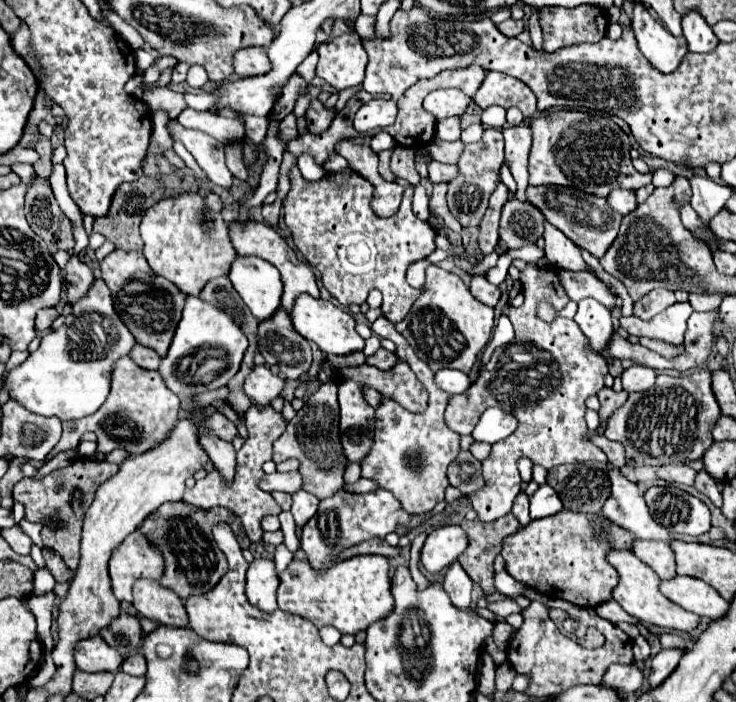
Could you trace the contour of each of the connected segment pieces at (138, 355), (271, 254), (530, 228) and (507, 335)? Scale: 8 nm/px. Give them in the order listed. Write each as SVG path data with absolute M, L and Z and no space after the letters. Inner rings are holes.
M136 344L136 346L132 348L130 358L132 358L140 368L144 368L144 370L158 370L158 364L160 364L160 360L162 360L154 350L150 350L150 348L146 348L146 346L140 346L140 344Z
M232 222L230 224L230 238L232 238L232 244L236 248L236 252L240 256L258 256L258 258L264 258L268 260L270 264L274 264L280 274L282 274L282 282L284 282L284 294L282 294L282 308L286 312L290 312L290 308L294 306L294 300L300 296L300 294L310 294L312 298L320 298L320 292L318 292L318 284L316 284L316 276L310 268L310 264L304 264L296 252L292 252L292 248L288 246L288 242L276 232L272 230L268 224L258 224L258 222L248 222L246 226L240 226L238 222Z
M512 198L502 208L498 232L500 232L500 240L510 250L522 248L524 244L532 244L542 236L544 216L536 206Z
M501 315L498 318L497 326L494 328L492 339L488 342L481 358L481 365L486 364L493 353L493 351L504 344L510 344L514 340L514 329L506 315Z

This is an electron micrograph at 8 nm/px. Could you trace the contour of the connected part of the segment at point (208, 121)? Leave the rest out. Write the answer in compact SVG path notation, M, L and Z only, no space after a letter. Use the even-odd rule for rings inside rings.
M186 108L178 116L178 122L184 128L196 128L196 130L210 134L222 144L232 142L232 140L240 140L246 130L246 124L238 118L222 118L214 112L196 112L192 108Z

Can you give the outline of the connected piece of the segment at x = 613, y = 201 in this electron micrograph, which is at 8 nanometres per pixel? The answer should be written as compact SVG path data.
M616 188L616 190L612 190L610 196L608 196L608 204L610 204L610 208L618 210L618 212L624 214L624 216L630 214L630 212L638 206L634 190L624 190L624 188Z

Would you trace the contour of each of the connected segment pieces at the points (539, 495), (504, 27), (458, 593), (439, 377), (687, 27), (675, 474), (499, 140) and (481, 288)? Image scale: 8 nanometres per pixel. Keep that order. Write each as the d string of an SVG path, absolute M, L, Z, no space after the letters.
M548 484L538 486L538 490L530 496L530 518L532 520L558 514L560 510L562 510L562 502L556 496L554 488L550 488Z
M508 18L508 20L500 22L496 28L498 28L504 36L512 38L512 36L518 36L518 34L524 30L524 24L522 24L522 20L512 20L512 18Z
M454 562L448 570L446 570L446 578L444 578L444 590L448 592L448 596L452 598L452 604L456 608L462 608L464 612L470 612L474 616L478 616L478 612L472 608L472 580L470 576L460 568L458 562Z
M446 368L446 370L436 372L436 384L448 394L462 394L470 388L470 378L468 378L468 374L460 372L460 370Z
M696 12L682 16L682 28L684 28L684 36L688 40L690 52L710 52L720 42L714 36L712 28L706 24L706 20L702 20L702 16Z
M676 464L676 466L662 466L656 470L656 478L668 482L668 484L694 484L696 472L686 466L686 464Z
M488 128L480 142L466 144L466 148L456 164L458 176L448 184L448 192L446 192L448 208L464 228L480 224L480 220L488 208L488 198L500 184L500 166L502 164L504 164L504 138L502 138L500 130Z
M474 276L470 280L470 292L478 302L482 302L486 306L492 306L492 308L498 304L498 300L502 296L498 286L492 286L484 276Z

